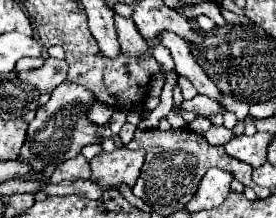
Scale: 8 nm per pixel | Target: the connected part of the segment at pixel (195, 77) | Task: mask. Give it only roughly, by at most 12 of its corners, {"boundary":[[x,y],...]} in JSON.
{"boundary":[[172,31],[160,35],[170,49],[178,75],[198,93],[220,99],[220,91],[196,63],[188,43]]}

